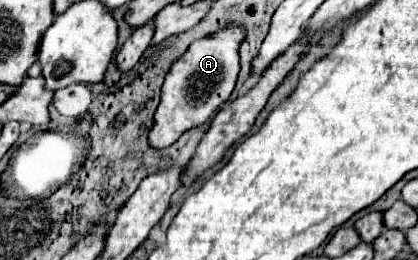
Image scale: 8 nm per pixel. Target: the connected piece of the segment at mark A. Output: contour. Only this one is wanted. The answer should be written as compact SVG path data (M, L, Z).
M227 27L227 31L219 31L219 35L213 35L211 39L193 43L185 55L173 63L163 83L155 125L149 131L149 143L153 147L169 147L187 129L205 123L217 107L229 99L239 73L239 39L243 39L243 31L239 31L239 27Z

